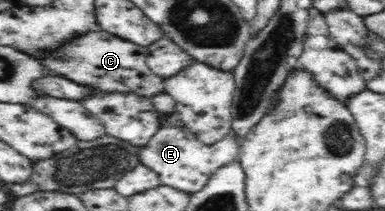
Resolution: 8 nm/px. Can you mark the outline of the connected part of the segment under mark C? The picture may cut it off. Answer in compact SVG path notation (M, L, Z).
M97 30L62 42L55 52L35 52L33 58L39 60L45 68L77 84L87 84L103 92L127 92L153 97L157 92L163 91L164 82L160 76L155 76L151 72L148 64L145 64L147 54L149 50L145 50L143 46L137 46L125 38L121 40L121 37L104 30Z

